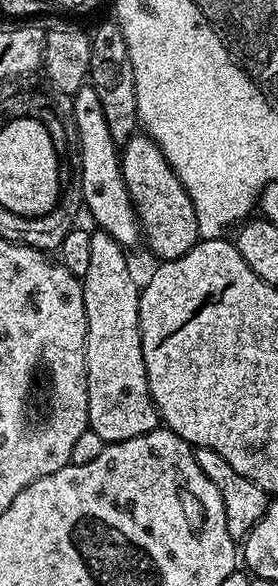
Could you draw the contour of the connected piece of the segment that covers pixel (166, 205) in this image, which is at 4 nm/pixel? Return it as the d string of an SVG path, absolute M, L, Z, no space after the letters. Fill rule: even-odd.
M135 133L128 142L121 144L120 162L124 185L138 215L141 238L144 243L146 239L155 260L175 259L188 253L188 249L192 249L200 239L196 209L180 177L176 177L172 165L168 165L166 152L160 150L149 135Z

